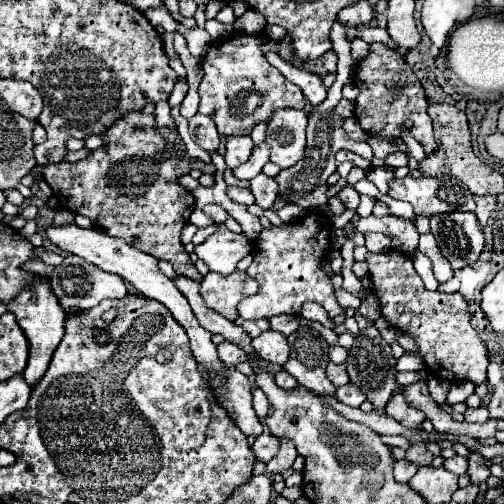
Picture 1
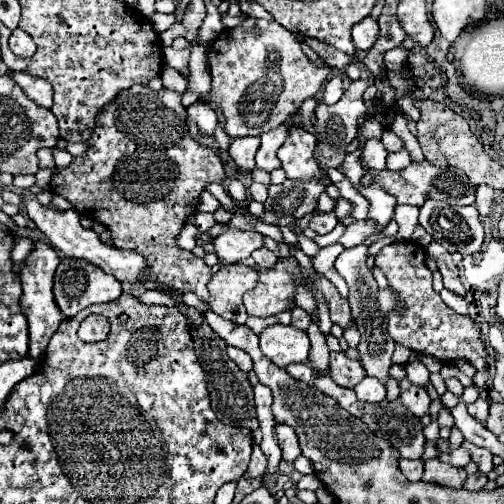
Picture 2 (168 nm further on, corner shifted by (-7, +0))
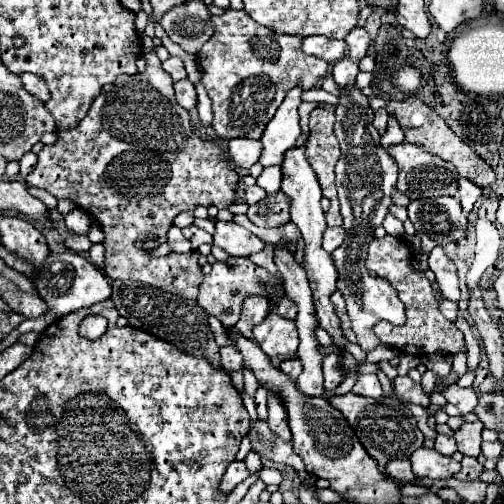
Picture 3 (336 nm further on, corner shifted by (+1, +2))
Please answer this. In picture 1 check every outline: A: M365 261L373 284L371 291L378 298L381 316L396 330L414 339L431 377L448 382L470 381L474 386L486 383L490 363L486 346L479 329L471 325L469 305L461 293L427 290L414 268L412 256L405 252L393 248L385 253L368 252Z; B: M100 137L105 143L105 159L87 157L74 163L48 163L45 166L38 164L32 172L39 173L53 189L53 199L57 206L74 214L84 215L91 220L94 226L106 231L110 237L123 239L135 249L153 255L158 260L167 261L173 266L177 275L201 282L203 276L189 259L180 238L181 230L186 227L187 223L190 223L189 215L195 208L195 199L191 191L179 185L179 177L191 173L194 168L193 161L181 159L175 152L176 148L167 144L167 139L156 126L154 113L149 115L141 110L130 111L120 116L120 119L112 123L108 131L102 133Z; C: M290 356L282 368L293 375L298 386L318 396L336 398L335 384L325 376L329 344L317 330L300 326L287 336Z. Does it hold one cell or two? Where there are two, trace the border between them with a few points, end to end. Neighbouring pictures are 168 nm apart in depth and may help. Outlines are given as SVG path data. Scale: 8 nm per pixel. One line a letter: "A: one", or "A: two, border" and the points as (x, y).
A: one
B: one
C: one

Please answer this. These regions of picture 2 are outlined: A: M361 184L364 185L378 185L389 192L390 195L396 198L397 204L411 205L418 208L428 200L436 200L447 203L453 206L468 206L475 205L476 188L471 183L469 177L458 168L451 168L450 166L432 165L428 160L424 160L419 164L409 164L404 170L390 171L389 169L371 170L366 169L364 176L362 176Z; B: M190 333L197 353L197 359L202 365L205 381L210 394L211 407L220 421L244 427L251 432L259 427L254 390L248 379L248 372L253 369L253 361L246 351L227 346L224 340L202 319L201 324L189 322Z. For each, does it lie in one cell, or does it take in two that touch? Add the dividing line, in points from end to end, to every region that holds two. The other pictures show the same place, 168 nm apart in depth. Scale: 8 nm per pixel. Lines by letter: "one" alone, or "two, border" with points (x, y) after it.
A: one
B: two, border (227, 346), (227, 356), (238, 367), (247, 372)

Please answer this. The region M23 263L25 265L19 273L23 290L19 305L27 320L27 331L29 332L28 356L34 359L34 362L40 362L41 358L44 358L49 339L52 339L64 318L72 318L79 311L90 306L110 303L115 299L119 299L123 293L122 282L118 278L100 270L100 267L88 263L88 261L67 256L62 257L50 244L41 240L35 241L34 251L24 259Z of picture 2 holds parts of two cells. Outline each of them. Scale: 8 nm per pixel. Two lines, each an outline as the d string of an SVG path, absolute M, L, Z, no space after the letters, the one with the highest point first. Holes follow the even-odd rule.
M41 240L35 241L34 251L24 259L25 265L19 273L23 290L19 305L27 320L27 331L29 332L28 356L34 359L34 362L40 362L41 358L44 358L49 339L52 339L58 326L65 318L64 314L60 312L60 307L57 306L53 293L53 279L61 258L62 255L56 252L50 244Z
M62 257L53 279L53 293L57 306L65 318L76 316L82 309L119 299L123 293L122 282L100 270L100 267L82 259Z

